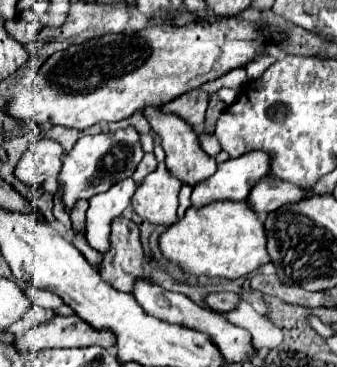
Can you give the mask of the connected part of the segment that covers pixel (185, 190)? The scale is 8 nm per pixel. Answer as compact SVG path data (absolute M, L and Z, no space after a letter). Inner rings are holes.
M186 184L186 186L182 186L182 190L180 190L180 206L178 206L178 220L184 216L184 212L192 206L192 202L190 202L190 192L192 192L192 188Z

